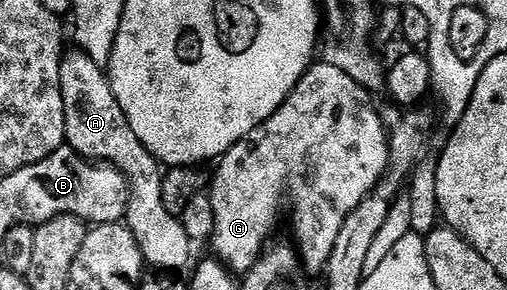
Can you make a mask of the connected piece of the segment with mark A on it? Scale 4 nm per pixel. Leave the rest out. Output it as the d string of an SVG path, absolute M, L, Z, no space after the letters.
M79 51L65 52L60 58L60 90L62 91L62 103L64 104L64 114L66 115L66 131L64 140L67 148L73 149L79 157L86 157L93 163L107 163L128 181L128 211L126 214L126 224L128 230L134 235L138 247L142 251L145 262L160 271L172 271L168 269L184 269L188 265L188 260L192 257L193 242L189 241L184 224L179 217L170 215L163 207L163 179L162 166L156 160L156 156L134 135L122 107L114 99L112 84L108 82L107 72L101 66L90 59L90 55Z

